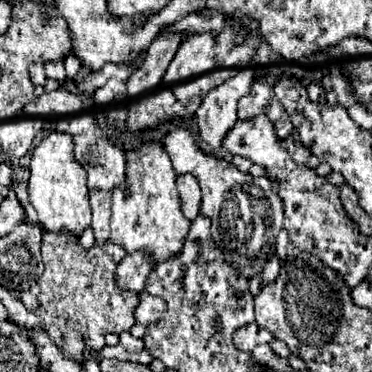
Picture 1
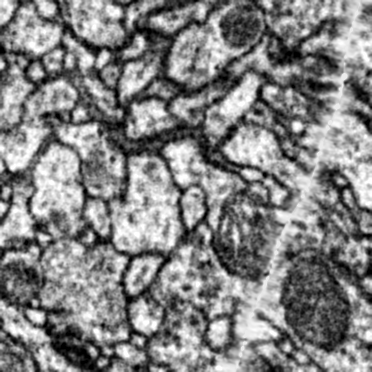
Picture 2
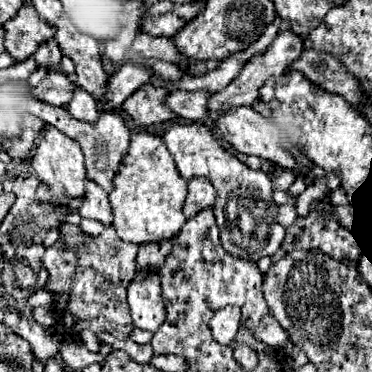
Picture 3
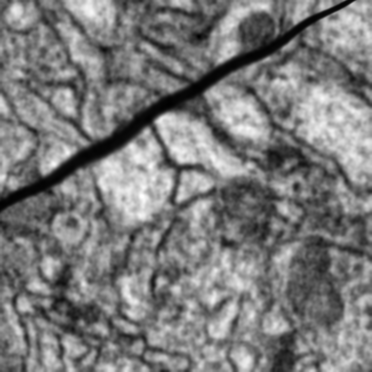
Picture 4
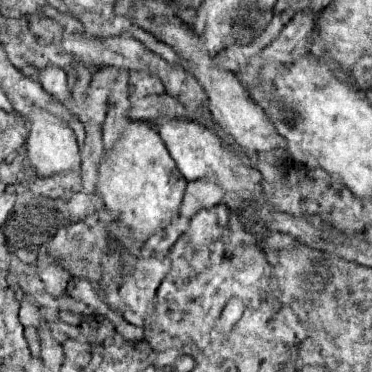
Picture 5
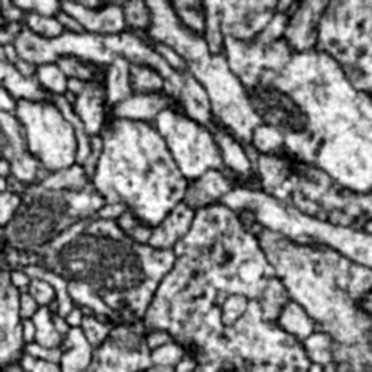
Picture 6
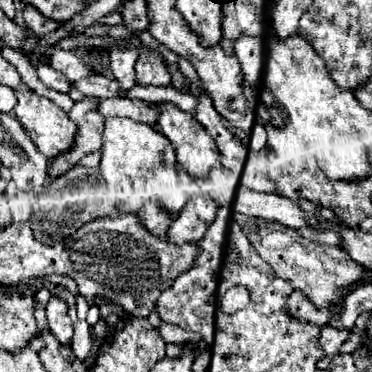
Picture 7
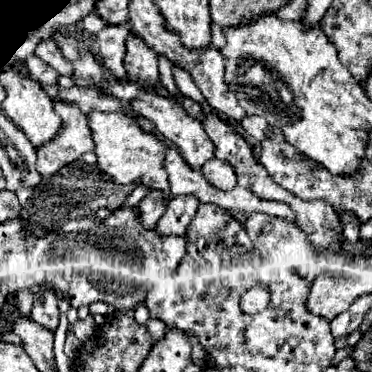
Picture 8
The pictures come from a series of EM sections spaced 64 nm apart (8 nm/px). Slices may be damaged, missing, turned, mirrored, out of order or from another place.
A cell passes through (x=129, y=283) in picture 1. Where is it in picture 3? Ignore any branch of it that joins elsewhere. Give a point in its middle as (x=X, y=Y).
(x=150, y=256)

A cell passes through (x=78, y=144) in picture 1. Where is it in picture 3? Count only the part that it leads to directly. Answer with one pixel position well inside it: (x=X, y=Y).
(x=105, y=144)

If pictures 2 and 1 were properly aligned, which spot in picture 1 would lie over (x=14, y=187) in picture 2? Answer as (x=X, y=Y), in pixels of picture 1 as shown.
(x=13, y=170)

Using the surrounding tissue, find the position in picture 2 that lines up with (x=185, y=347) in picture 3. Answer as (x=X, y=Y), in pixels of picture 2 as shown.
(x=181, y=352)

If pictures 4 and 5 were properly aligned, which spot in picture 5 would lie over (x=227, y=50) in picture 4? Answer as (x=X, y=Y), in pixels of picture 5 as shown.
(x=214, y=34)

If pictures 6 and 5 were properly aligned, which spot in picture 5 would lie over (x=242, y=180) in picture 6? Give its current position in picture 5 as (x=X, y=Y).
(x=242, y=180)

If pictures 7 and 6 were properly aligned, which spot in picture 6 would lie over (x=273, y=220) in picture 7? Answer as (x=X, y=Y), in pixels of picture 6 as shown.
(x=281, y=223)

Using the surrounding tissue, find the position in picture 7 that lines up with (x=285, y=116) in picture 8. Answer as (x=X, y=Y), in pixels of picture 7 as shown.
(x=272, y=116)

